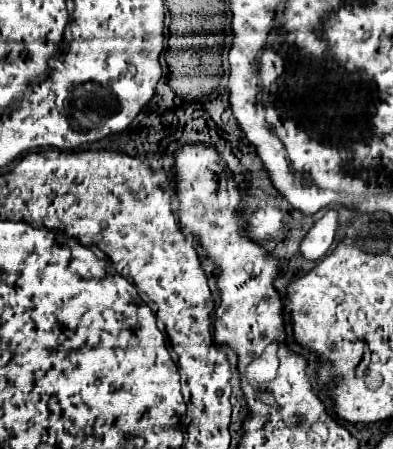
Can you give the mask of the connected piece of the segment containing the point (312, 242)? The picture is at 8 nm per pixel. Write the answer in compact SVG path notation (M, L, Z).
M328 209L324 213L324 217L318 219L314 223L314 227L308 231L308 235L304 237L304 241L300 245L302 255L306 259L310 259L310 261L322 259L330 251L330 247L334 243L336 229L338 229L338 211L336 209Z

